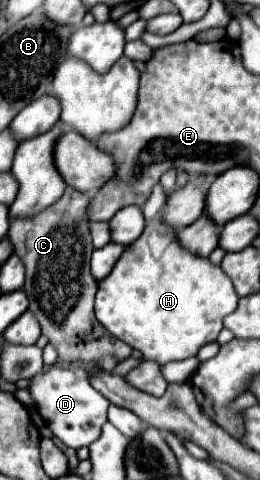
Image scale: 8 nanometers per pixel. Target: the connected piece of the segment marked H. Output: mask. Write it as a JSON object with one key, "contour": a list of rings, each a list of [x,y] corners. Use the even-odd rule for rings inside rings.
{"contour":[[[162,217],[146,223],[144,233],[122,253],[112,273],[98,283],[96,293],[96,319],[118,339],[138,349],[144,359],[160,365],[194,357],[206,343],[214,343],[222,331],[222,321],[238,305],[238,295],[226,273],[208,257],[198,257],[180,245],[176,229],[166,225]]]}

